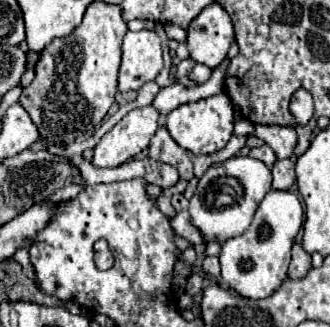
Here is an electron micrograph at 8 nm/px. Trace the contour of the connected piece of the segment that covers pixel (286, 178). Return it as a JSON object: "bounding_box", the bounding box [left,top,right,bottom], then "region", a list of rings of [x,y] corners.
{"bounding_box":[273,160,295,190],"region":[[[277,160],[273,170],[273,188],[287,190],[295,182],[295,162],[293,160]]]}

